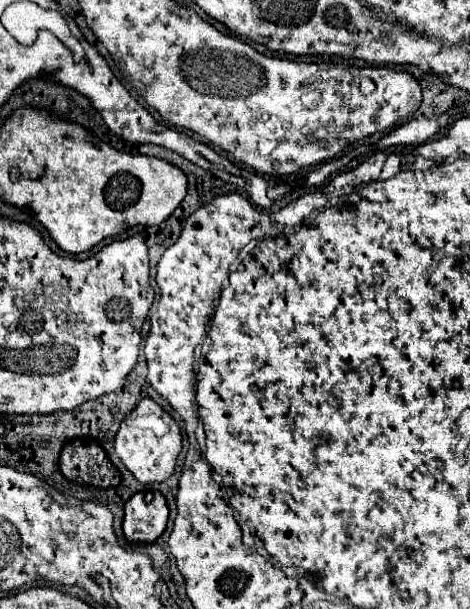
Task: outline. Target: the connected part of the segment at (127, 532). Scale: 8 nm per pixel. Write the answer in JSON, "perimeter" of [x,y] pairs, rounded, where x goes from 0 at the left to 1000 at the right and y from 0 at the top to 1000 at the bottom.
{"perimeter":[[[294,808],[268,824],[264,880],[272,890],[328,890],[349,874],[353,857],[357,831],[340,808]]]}

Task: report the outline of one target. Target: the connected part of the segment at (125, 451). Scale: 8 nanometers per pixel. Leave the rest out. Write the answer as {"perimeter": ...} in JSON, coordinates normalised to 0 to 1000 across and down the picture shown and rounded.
{"perimeter":[[[306,654],[255,696],[255,706],[243,719],[243,739],[294,791],[349,791],[370,778],[374,752],[387,739],[387,709],[362,680],[353,680],[328,657]]]}

